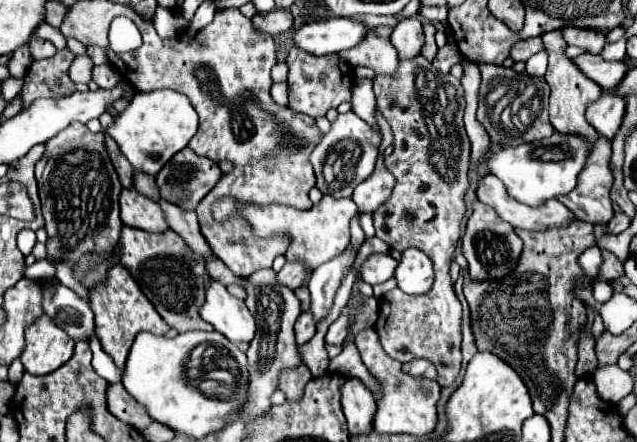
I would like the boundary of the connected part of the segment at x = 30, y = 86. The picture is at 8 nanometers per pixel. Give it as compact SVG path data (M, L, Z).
M69 49L57 51L51 59L33 61L23 83L23 107L37 97L59 97L73 91L73 81L67 77L67 69L75 55Z

